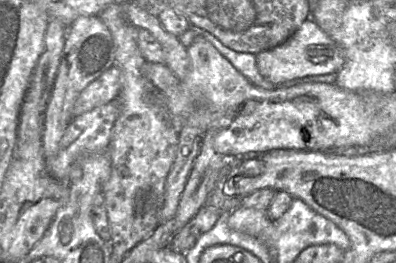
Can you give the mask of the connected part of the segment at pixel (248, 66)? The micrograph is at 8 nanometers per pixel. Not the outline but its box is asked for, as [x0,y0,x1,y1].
[199,31,276,90]

